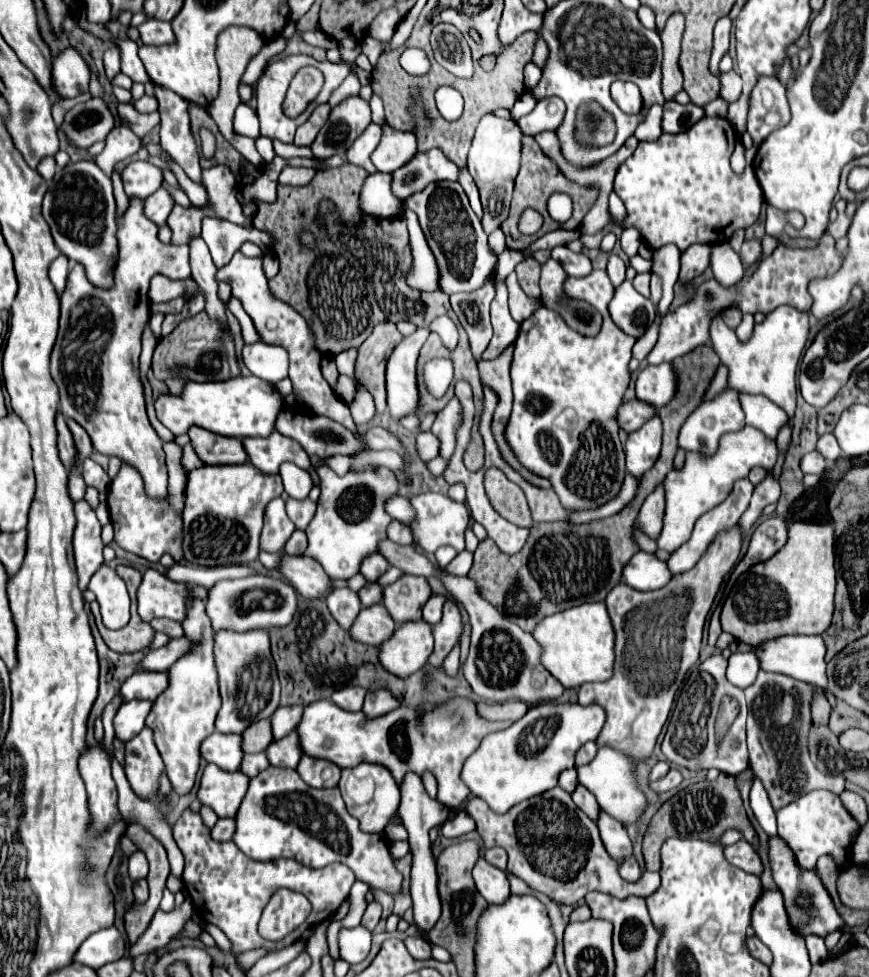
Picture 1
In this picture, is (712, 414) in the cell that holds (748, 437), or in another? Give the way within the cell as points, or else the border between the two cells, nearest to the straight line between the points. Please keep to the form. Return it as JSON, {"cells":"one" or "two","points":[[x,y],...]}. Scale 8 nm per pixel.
{"cells":"two","points":[[686,454],[694,452],[704,457],[713,457],[713,454],[716,454],[718,450],[720,437],[723,437],[724,433],[736,432],[745,426]]}

